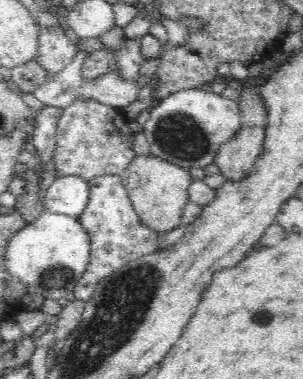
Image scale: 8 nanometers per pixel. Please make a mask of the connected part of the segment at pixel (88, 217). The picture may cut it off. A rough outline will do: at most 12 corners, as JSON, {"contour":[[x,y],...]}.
{"contour":[[119,175],[90,180],[78,223],[90,259],[70,297],[158,252],[165,230],[140,220]]}

